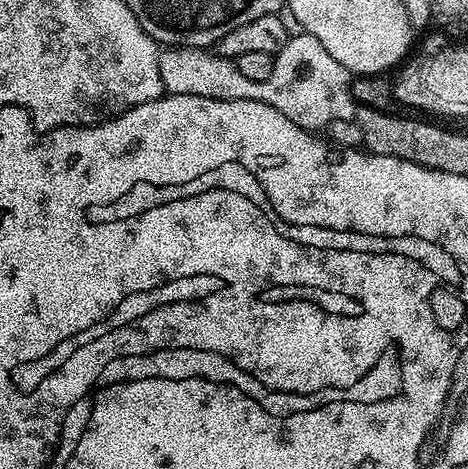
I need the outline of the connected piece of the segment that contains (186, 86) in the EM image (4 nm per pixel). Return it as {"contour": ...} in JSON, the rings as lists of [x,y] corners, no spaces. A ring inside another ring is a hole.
{"contour":[[[302,33],[289,37],[288,43],[276,53],[276,63],[274,64],[274,76],[270,80],[259,82],[250,80],[238,72],[235,61],[231,58],[224,58],[215,52],[209,52],[204,48],[194,46],[174,46],[161,49],[158,60],[158,72],[162,72],[162,84],[168,94],[185,94],[186,96],[206,96],[214,100],[258,100],[262,104],[270,104],[282,112],[294,124],[298,124],[302,129],[309,132],[323,131],[330,124],[330,120],[353,120],[356,117],[356,101],[352,98],[352,78],[350,71],[314,36]]]}

